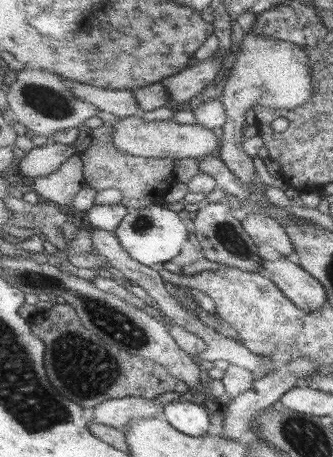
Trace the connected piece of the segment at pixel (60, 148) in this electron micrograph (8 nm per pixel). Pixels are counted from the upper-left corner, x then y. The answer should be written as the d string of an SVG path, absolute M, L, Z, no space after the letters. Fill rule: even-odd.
M48 142L33 147L19 161L19 173L34 180L54 173L76 153L72 145Z

